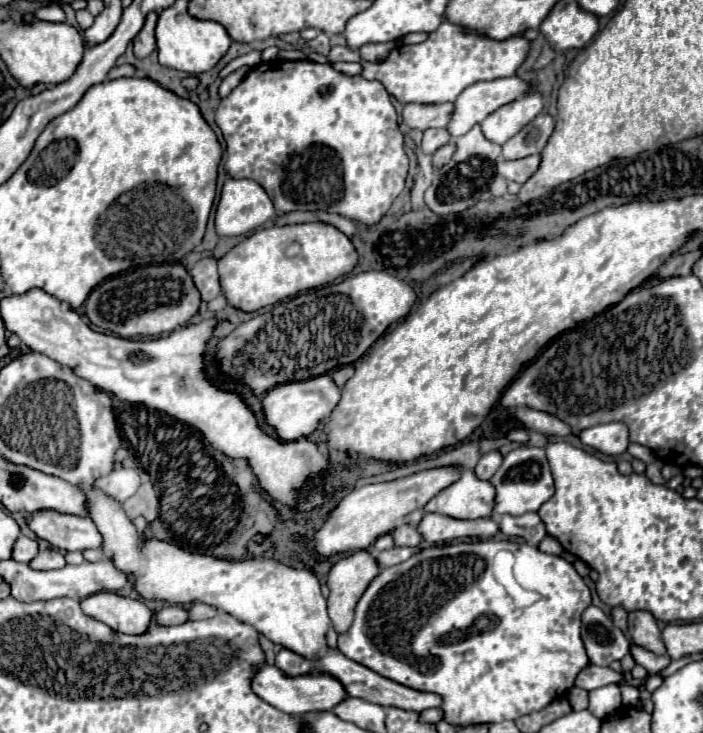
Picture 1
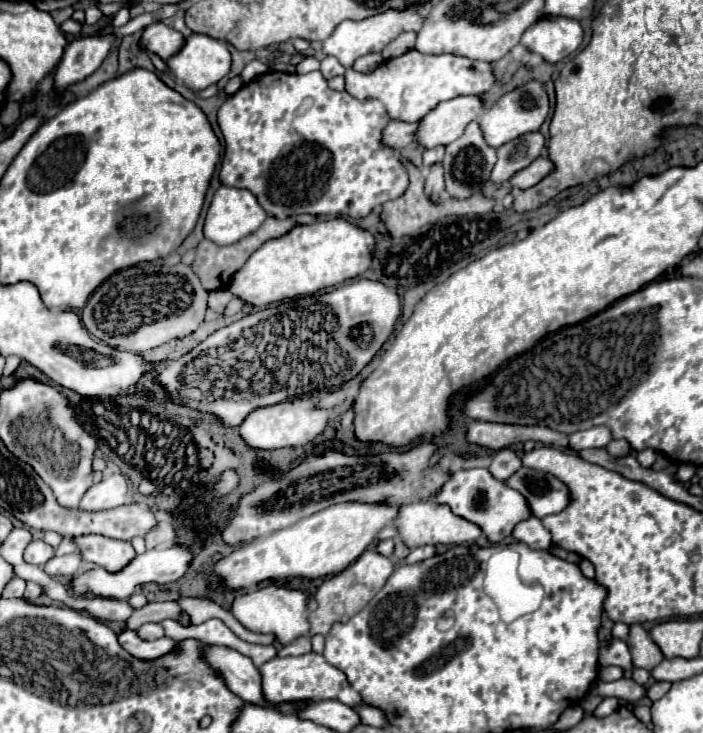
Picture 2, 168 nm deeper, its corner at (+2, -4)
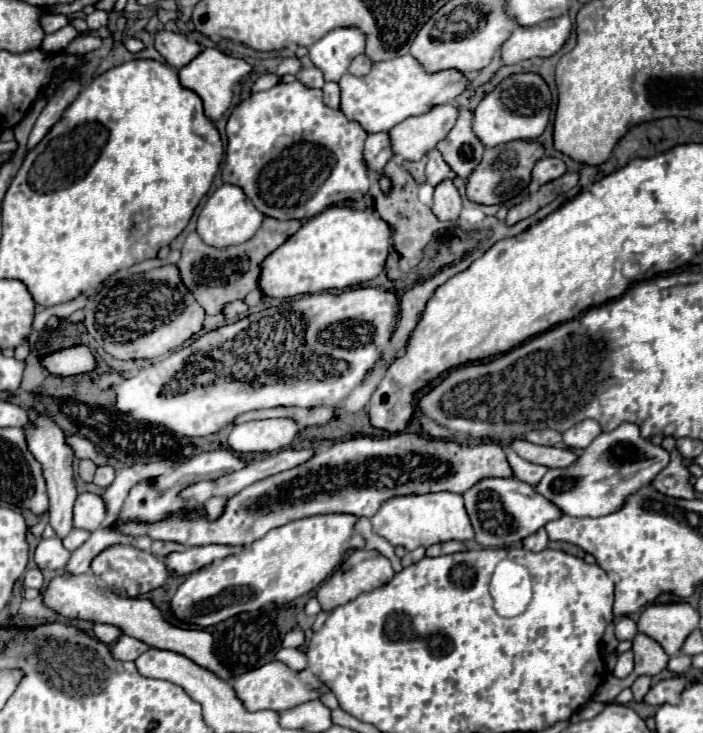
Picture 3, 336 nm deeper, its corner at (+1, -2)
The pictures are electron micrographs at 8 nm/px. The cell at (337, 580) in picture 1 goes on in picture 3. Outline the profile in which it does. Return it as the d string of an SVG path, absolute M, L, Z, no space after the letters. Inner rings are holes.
M355 549L351 551L343 563L333 571L333 575L323 581L317 589L317 599L321 603L321 607L325 611L329 609L335 609L339 605L345 605L349 601L353 601L355 597L359 597L361 593L367 593L367 591L373 591L385 583L389 583L393 579L395 571L391 567L391 561L387 557L383 557L379 551L367 551L367 549Z

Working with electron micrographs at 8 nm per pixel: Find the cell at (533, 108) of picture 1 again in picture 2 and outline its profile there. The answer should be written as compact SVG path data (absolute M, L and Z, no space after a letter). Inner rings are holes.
M530 81L510 93L506 93L504 97L500 97L492 107L488 107L482 117L480 117L480 129L484 133L484 139L490 147L498 149L500 145L524 135L524 133L530 133L530 131L538 131L540 125L544 123L546 115L548 115L548 95L542 87L542 83L538 81Z

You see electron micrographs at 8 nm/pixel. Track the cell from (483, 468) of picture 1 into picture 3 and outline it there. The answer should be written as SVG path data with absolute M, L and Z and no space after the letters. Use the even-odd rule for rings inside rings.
M509 451L507 453L509 457L509 463L513 465L513 473L519 481L525 481L529 485L537 485L541 481L541 477L547 473L547 467L545 465L535 465L535 463L529 463L529 461L523 461L521 457L517 457L517 453Z

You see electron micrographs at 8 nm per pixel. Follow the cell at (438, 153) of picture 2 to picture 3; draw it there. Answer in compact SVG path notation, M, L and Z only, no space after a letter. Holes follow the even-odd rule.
M433 149L433 151L427 153L425 175L427 175L427 183L433 185L433 187L437 187L437 185L439 185L441 181L445 181L445 179L451 179L453 183L455 183L455 181L463 181L461 177L457 177L457 175L453 173L453 169L445 163L445 159L441 157L441 153L439 153L437 149Z

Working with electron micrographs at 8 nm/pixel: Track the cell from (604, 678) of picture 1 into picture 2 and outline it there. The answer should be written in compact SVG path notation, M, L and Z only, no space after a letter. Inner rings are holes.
M596 679L590 685L590 693L600 697L618 697L624 703L636 703L640 697L646 695L646 687L634 683L632 679L616 679L616 681L602 681Z

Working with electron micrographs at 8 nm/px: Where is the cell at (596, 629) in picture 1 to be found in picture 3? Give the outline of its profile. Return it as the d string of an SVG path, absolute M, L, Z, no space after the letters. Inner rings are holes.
M631 651L621 653L621 655L619 655L619 661L617 661L615 669L613 669L613 675L619 677L619 679L623 679L623 677L627 677L631 671L633 671L633 653L631 653Z

